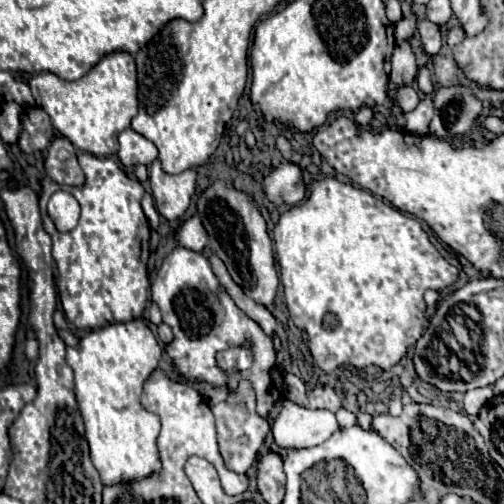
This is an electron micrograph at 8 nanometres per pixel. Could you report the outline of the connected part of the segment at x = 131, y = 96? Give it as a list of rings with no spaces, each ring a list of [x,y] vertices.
[[[128,52],[104,56],[86,76],[74,82],[62,80],[50,72],[33,75],[30,88],[35,100],[52,118],[54,128],[78,150],[94,156],[114,154],[118,150],[118,134],[130,128],[130,120],[138,114],[136,64]]]

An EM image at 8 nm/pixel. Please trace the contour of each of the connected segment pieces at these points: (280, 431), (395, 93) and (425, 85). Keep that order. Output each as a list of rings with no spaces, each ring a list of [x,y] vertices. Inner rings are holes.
[[[284,402],[280,416],[274,420],[274,438],[280,448],[312,448],[328,440],[336,430],[338,422],[330,410],[310,410],[294,402]]]
[[[388,82],[386,94],[388,94],[388,98],[390,98],[398,108],[402,108],[402,110],[406,110],[406,112],[414,110],[414,108],[418,106],[418,102],[420,102],[418,92],[416,92],[414,86],[410,86],[410,84],[400,84],[400,86],[398,86],[398,84],[394,84],[394,82]]]
[[[422,66],[420,68],[420,72],[418,72],[418,78],[416,78],[416,84],[418,84],[418,88],[422,90],[422,94],[424,96],[430,96],[432,94],[432,72],[430,72],[430,68],[428,66]]]

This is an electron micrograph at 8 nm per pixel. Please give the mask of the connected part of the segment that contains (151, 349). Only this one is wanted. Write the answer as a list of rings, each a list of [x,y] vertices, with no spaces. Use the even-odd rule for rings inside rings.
[[[142,320],[116,322],[82,336],[78,348],[68,350],[68,366],[74,370],[76,400],[86,426],[90,458],[104,486],[132,484],[162,470],[156,438],[160,418],[148,412],[142,402],[144,382],[158,368],[162,348]]]

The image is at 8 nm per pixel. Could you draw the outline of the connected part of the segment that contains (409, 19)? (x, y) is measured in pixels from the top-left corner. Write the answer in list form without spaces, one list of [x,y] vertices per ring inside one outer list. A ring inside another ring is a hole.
[[[414,14],[402,18],[394,25],[394,36],[396,41],[410,40],[415,33],[417,18]]]

